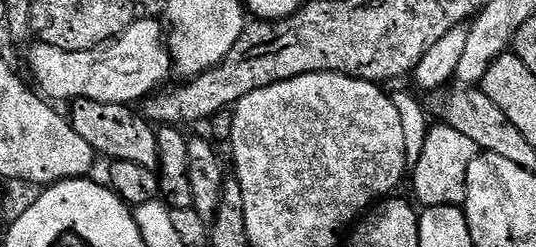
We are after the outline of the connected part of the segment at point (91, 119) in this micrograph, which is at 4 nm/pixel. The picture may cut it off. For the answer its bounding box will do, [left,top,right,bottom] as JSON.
[70,99,159,171]

